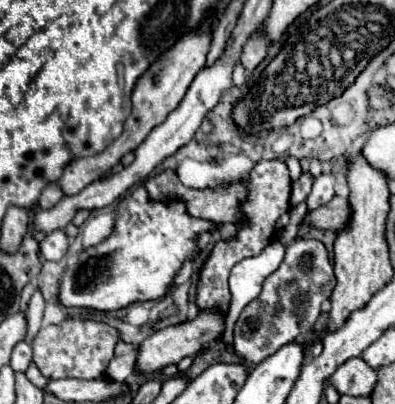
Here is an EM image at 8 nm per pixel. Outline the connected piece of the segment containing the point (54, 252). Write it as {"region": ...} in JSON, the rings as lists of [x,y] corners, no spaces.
{"region":[[[51,231],[39,241],[39,249],[47,261],[59,261],[69,249],[69,239],[63,231]]]}

